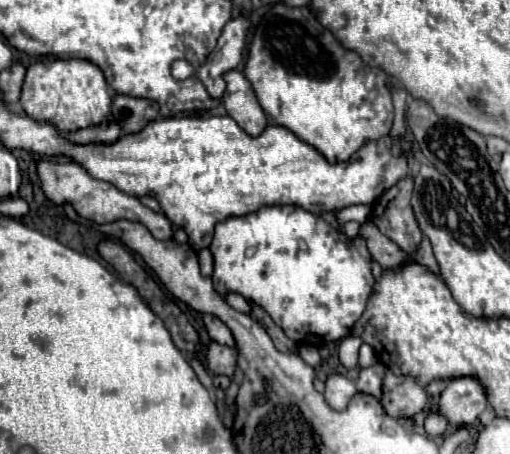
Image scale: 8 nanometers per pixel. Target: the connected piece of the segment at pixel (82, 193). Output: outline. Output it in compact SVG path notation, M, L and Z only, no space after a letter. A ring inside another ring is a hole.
M38 160L36 172L38 172L38 178L40 178L40 184L42 184L46 198L52 200L54 204L66 204L66 202L72 204L82 218L94 220L98 224L114 222L120 218L134 220L134 222L142 222L150 230L150 234L154 234L154 238L158 238L158 240L172 238L172 224L164 214L152 212L150 208L142 206L136 196L120 192L114 184L92 178L82 166L78 166L74 162L58 164L58 162L50 162L50 160Z

